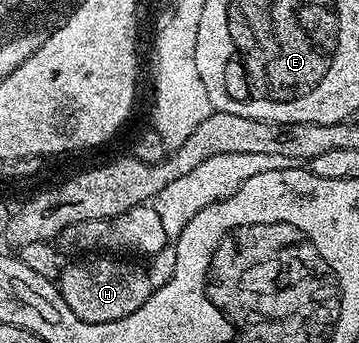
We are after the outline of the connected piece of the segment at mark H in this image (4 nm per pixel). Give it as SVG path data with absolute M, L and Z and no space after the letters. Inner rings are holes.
M87 258L76 259L79 260L76 264L68 263L57 281L59 293L65 298L69 310L73 310L73 314L77 314L79 320L84 320L90 324L108 324L117 318L125 318L129 314L141 310L141 306L145 306L145 302L151 296L153 289L151 280L142 267L139 269L135 264L126 264L123 261L126 259L123 258L107 258L111 260L83 259Z

